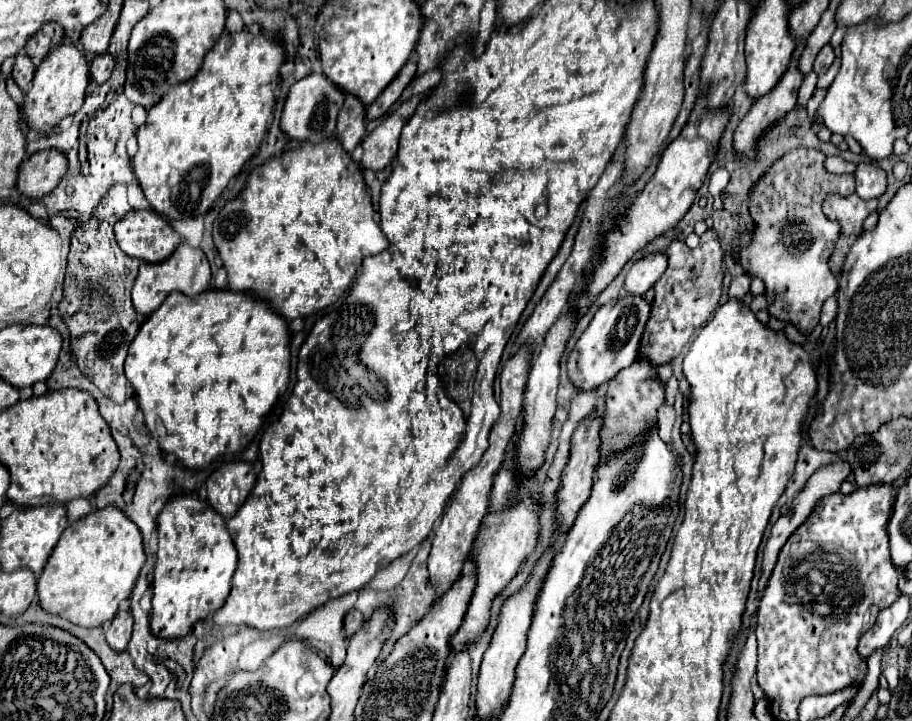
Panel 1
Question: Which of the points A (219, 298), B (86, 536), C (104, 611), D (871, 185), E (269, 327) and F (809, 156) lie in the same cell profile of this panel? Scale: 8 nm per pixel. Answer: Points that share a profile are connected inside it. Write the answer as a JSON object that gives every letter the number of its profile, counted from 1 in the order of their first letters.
{"A":1,"B":2,"C":2,"D":3,"E":1,"F":4}

